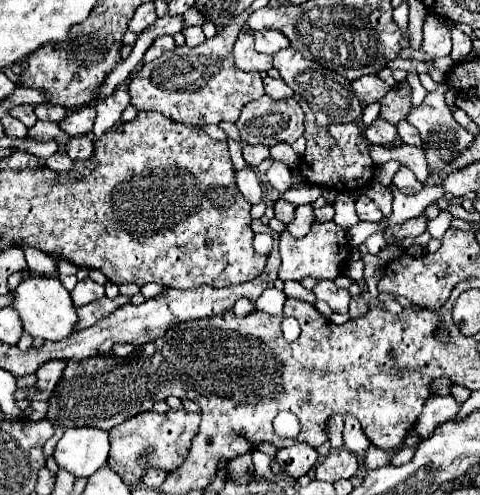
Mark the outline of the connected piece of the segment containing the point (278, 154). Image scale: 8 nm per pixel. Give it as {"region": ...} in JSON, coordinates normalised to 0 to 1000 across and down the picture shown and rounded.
{"region":[[[590,287],[565,295],[565,315],[569,315],[573,323],[598,331],[602,339],[619,339],[619,331],[623,331],[623,315],[606,303],[602,291],[590,291]]]}

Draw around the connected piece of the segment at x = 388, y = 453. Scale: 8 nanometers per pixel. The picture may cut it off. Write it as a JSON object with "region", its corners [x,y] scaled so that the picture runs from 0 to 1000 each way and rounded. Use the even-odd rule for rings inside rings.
{"region":[[[769,901],[765,917],[760,917],[760,945],[785,945],[785,941],[802,941],[815,933],[815,925],[827,917],[827,909],[794,909],[785,901]]]}

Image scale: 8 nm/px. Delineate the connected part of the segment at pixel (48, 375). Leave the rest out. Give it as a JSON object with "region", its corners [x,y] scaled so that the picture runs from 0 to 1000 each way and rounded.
{"region":[[[106,727],[106,731],[94,731],[90,739],[81,739],[77,752],[73,752],[73,760],[77,760],[73,784],[77,788],[110,792],[110,784],[123,772],[123,760],[131,756],[131,743],[135,739],[140,739],[135,727]]]}

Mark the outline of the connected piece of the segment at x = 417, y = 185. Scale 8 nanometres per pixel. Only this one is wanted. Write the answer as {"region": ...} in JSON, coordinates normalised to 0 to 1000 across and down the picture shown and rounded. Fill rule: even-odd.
{"region":[[[844,335],[823,352],[819,372],[823,372],[823,376],[831,380],[831,388],[840,388],[840,392],[869,392],[869,388],[881,380],[881,372],[865,360],[865,352],[860,352],[852,339],[844,339]]]}

